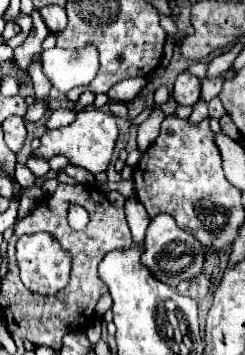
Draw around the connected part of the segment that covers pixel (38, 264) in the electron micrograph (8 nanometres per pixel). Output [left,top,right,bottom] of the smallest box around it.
[17,232,71,294]

